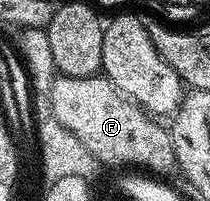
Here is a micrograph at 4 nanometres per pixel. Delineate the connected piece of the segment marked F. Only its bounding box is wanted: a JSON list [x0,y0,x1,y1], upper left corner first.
[54,75,178,179]

